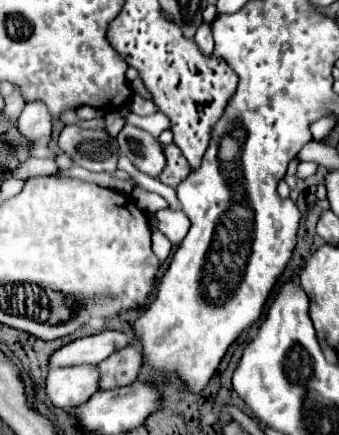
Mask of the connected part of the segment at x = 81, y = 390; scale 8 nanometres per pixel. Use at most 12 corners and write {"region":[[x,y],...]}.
{"region":[[91,366],[53,368],[47,400],[73,410],[97,392]]}

